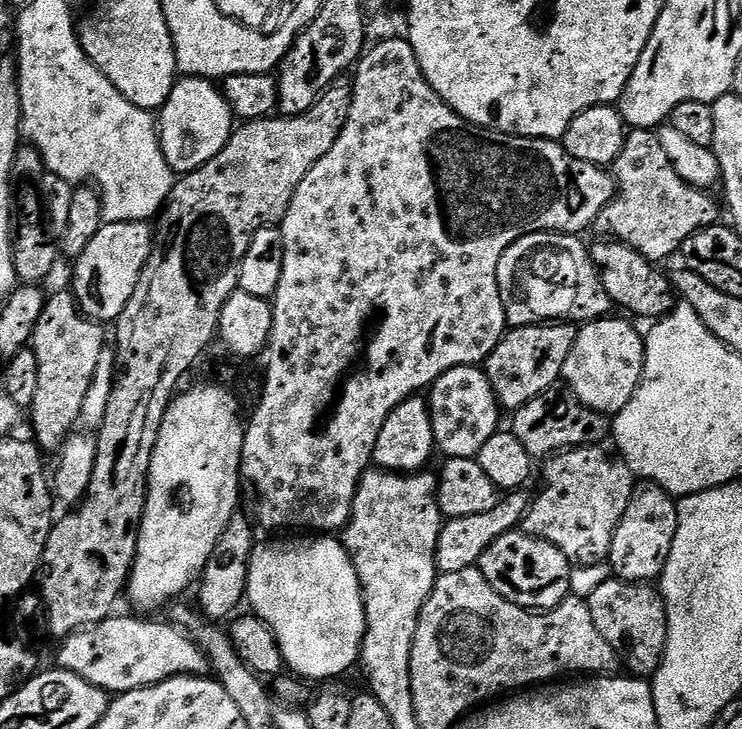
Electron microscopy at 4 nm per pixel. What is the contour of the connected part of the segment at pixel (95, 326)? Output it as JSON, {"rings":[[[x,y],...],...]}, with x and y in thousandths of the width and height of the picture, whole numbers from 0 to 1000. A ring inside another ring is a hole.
{"rings":[[[96,399],[75,401],[66,405],[59,413],[59,428],[51,436],[51,447],[46,453],[40,468],[51,497],[51,535],[47,536],[44,554],[40,558],[43,568],[43,587],[49,591],[46,604],[61,621],[75,623],[86,613],[86,605],[98,597],[100,584],[109,580],[112,551],[123,524],[128,519],[132,503],[132,486],[136,484],[143,462],[133,443],[119,438],[108,425],[101,405]]]}

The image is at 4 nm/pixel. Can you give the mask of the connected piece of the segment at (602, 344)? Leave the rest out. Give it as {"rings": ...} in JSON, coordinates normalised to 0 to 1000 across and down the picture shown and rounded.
{"rings":[[[825,438],[794,439],[778,454],[774,475],[768,486],[763,486],[757,512],[759,525],[791,560],[821,573],[830,572],[844,557],[844,551],[854,546],[863,528],[863,520],[868,516],[868,461],[865,455],[850,444],[853,443],[850,438],[846,438],[848,440]]]}

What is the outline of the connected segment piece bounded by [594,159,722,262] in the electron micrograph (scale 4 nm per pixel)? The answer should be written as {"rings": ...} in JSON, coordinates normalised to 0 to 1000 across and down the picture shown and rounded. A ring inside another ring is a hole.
{"rings":[[[891,218],[889,236],[873,236],[868,225],[858,230],[852,230],[846,236],[846,243],[834,248],[830,259],[830,270],[806,294],[801,309],[802,322],[809,326],[823,326],[837,329],[844,337],[849,337],[860,348],[865,348],[871,355],[880,359],[891,359],[899,351],[910,353],[916,340],[942,313],[957,313],[966,306],[965,302],[973,296],[973,285],[969,278],[964,280],[958,274],[956,265],[946,258],[930,255],[908,233],[908,228],[898,218]]]}

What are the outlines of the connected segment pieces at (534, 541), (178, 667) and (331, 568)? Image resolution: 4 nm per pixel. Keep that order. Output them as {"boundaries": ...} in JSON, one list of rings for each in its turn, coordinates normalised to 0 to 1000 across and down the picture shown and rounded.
{"boundaries":[[[[705,727],[677,733],[650,760],[644,775],[647,785],[689,829],[724,840],[740,840],[751,834],[770,813],[771,770],[741,743],[709,734]]],[[[152,842],[146,849],[129,856],[124,861],[116,861],[112,867],[104,867],[100,872],[93,872],[85,879],[81,889],[80,915],[88,922],[105,925],[116,936],[132,941],[147,952],[160,952],[186,947],[197,941],[208,941],[213,936],[224,936],[236,927],[280,927],[283,912],[278,897],[264,879],[244,864],[239,857],[230,853],[220,856],[210,848],[189,848],[194,850],[182,850],[178,845],[160,845]]],[[[451,734],[395,735],[399,735],[395,741],[367,741],[363,746],[350,743],[340,753],[332,823],[336,830],[340,827],[338,838],[350,845],[364,859],[364,864],[369,864],[369,875],[375,875],[383,909],[389,918],[395,916],[392,920],[400,929],[411,934],[447,936],[451,927],[481,915],[485,904],[485,888],[491,883],[493,864],[485,794],[462,745]]]]}

